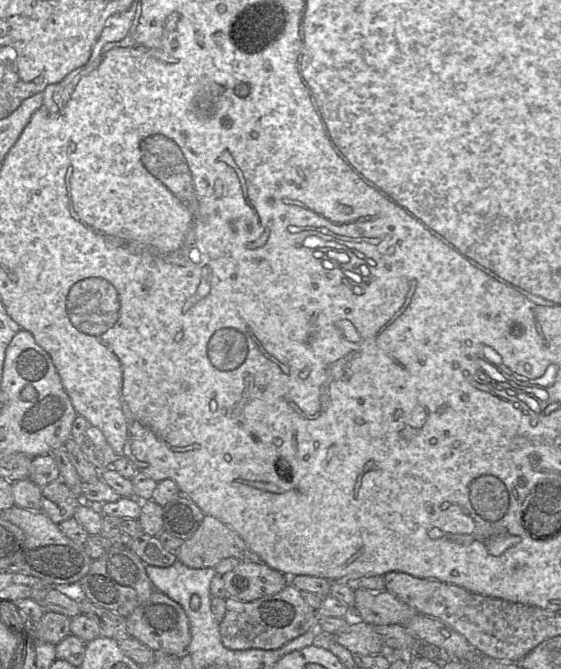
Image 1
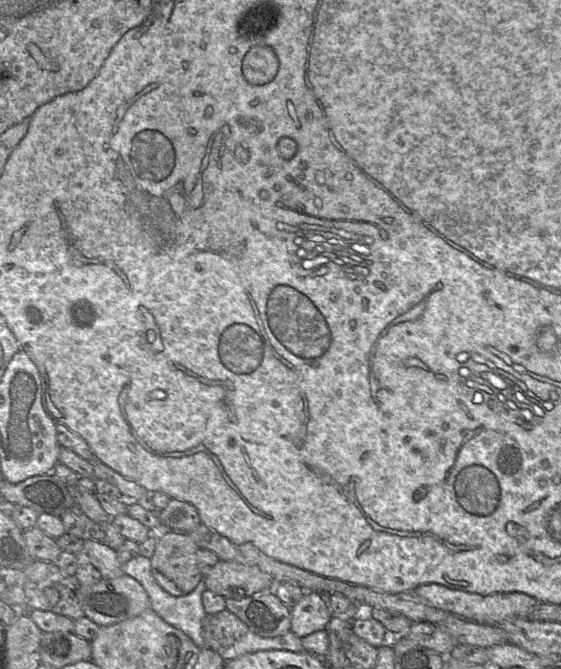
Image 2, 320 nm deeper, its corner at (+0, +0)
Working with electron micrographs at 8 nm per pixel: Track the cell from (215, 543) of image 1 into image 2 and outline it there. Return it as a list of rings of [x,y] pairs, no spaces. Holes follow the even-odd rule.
[[[165,530],[158,535],[151,571],[157,583],[173,596],[192,592],[204,577],[197,564],[198,545],[187,534]]]

